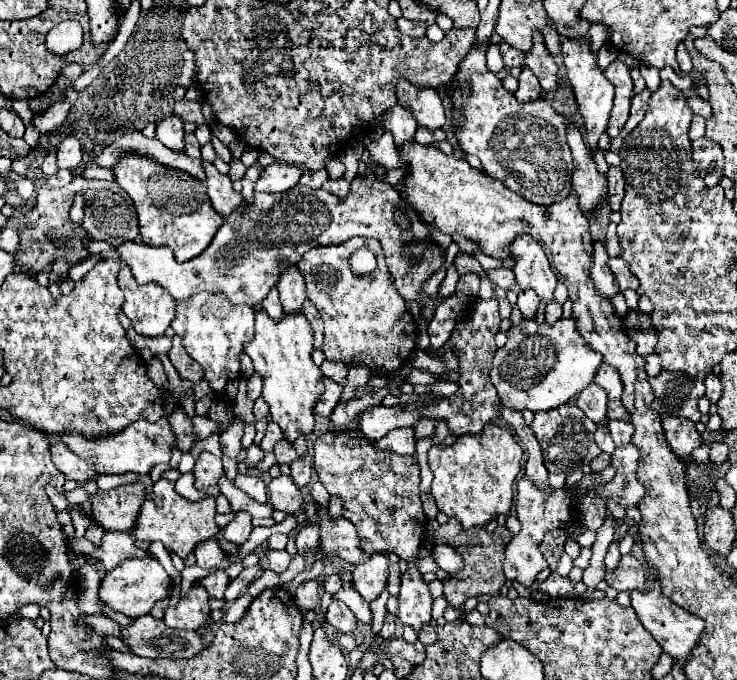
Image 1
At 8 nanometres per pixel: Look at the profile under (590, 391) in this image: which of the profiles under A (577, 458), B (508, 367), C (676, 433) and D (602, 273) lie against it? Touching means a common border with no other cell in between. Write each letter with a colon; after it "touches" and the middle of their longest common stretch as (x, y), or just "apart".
A: touches (585, 414)
B: touches (583, 389)
C: apart
D: apart

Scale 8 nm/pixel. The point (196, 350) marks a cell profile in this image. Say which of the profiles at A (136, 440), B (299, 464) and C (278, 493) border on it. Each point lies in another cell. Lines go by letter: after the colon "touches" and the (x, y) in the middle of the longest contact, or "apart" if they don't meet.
A: apart
B: apart
C: apart

